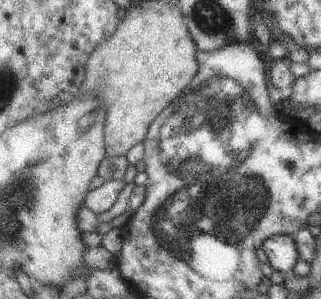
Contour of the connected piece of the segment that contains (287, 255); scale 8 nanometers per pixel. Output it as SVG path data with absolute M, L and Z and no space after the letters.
M291 234L272 235L264 239L260 247L266 255L267 264L283 275L288 270L292 270L298 259Z

